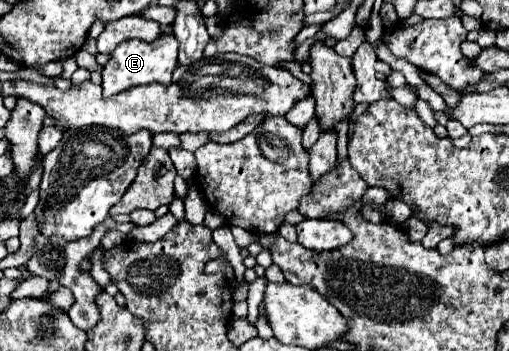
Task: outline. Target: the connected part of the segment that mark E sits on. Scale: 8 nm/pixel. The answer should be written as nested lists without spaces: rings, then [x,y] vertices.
[[[161,36],[155,42],[145,40],[127,40],[121,42],[103,70],[103,96],[115,96],[133,86],[159,82],[165,86],[171,84],[171,74],[177,68],[177,40],[175,36]]]

